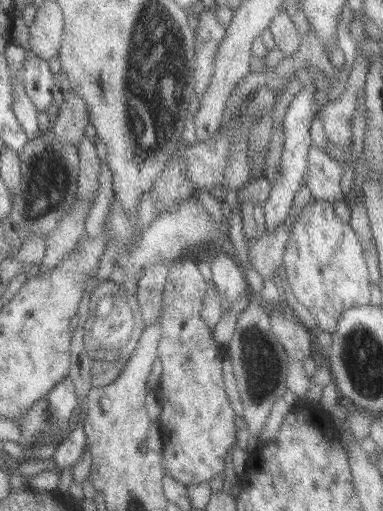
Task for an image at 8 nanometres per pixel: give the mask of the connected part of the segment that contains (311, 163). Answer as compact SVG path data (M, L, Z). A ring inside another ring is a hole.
M312 147L306 155L304 186L310 190L314 200L332 203L340 196L341 161L334 161L325 151Z

